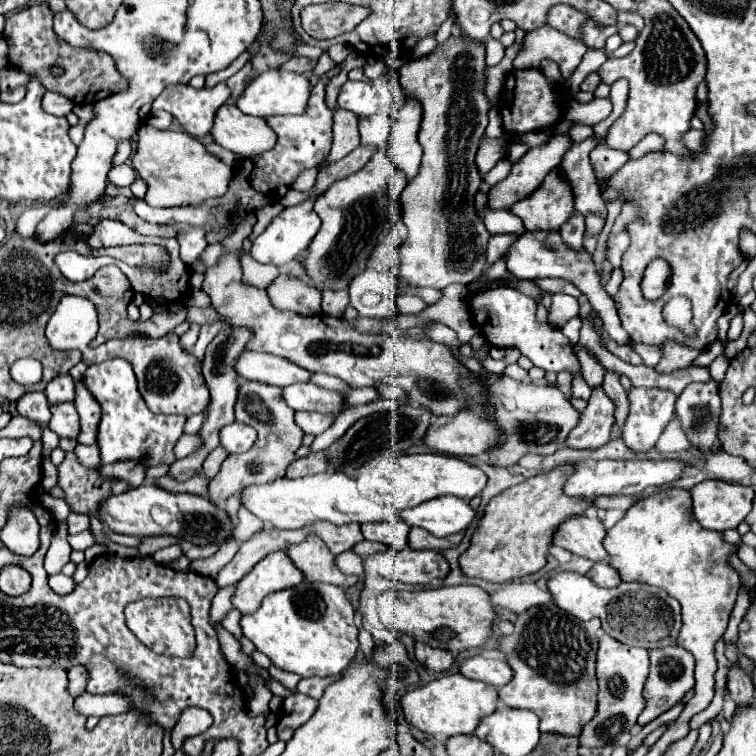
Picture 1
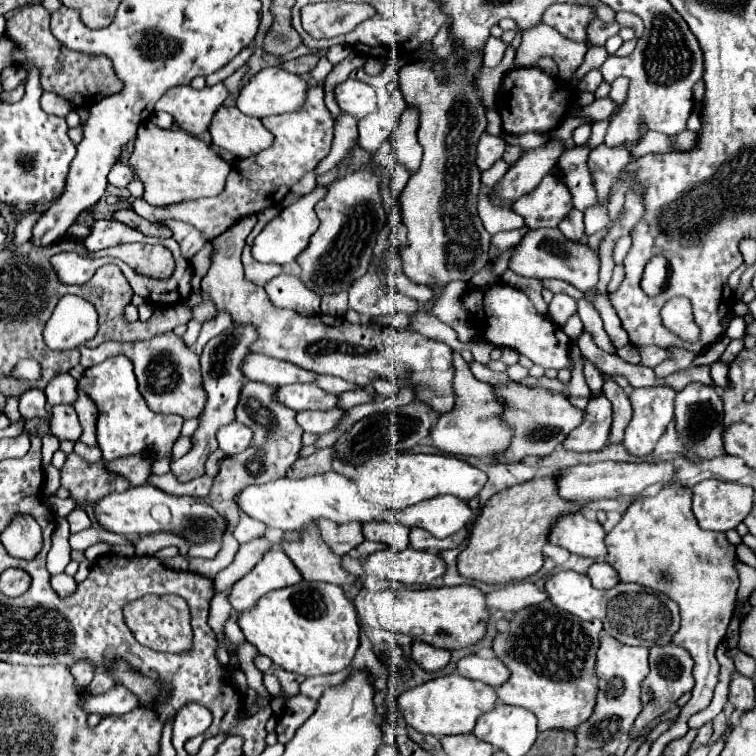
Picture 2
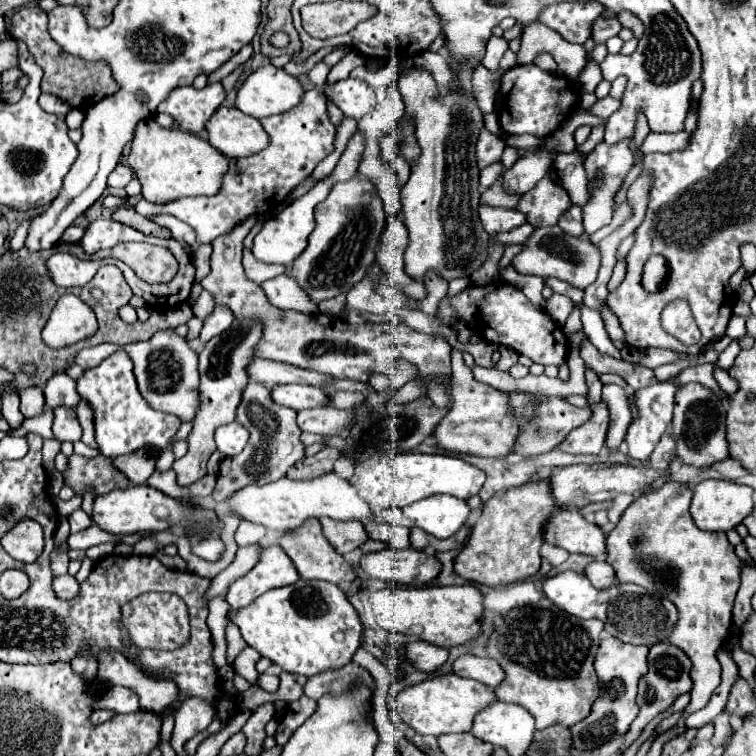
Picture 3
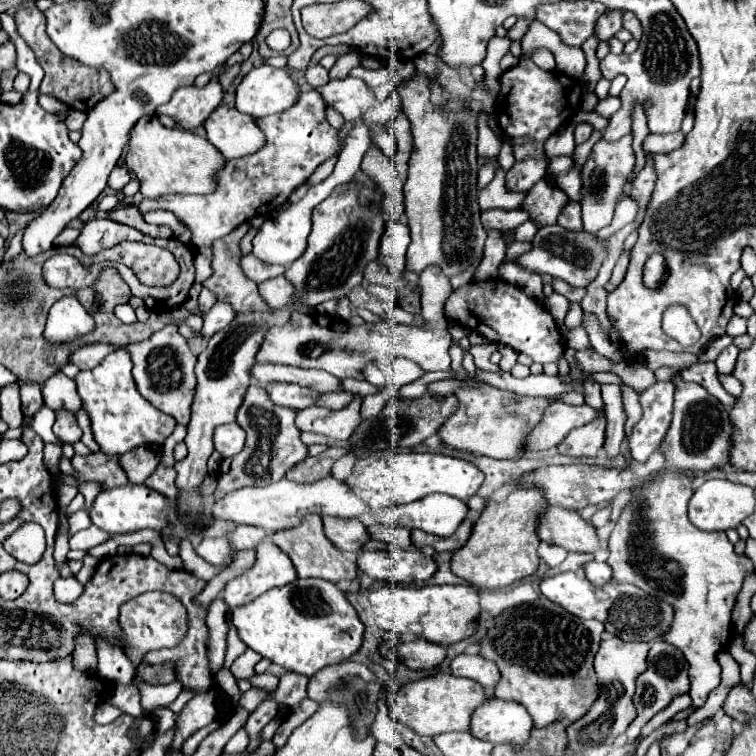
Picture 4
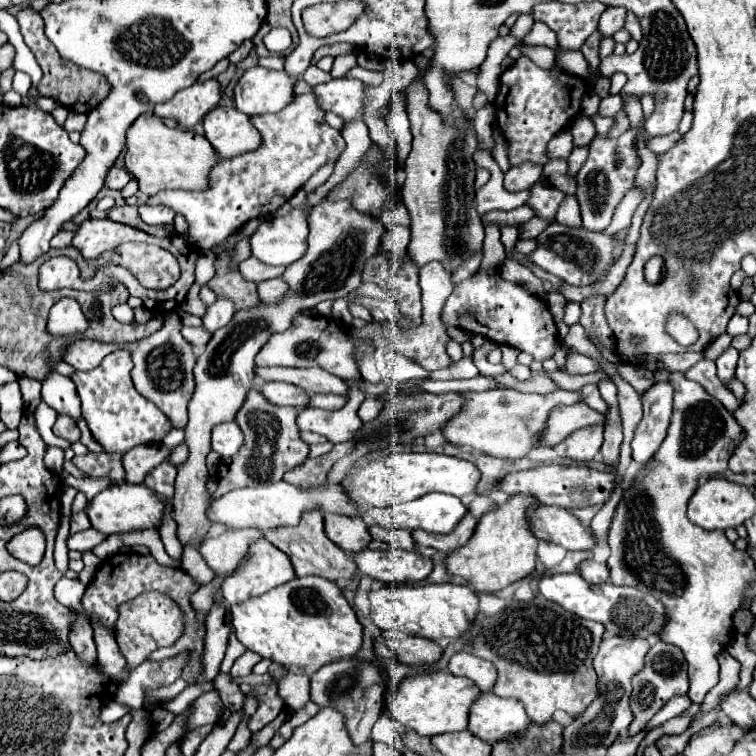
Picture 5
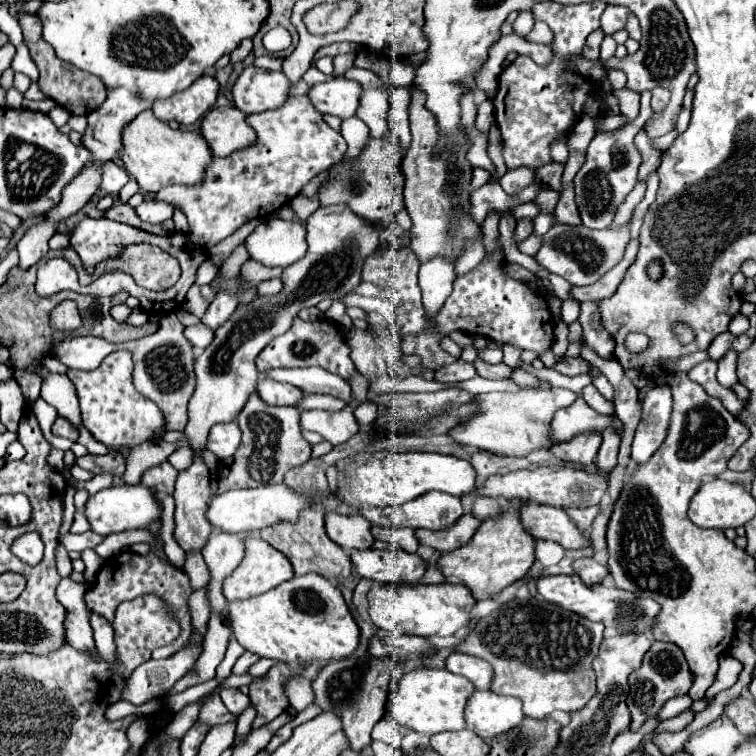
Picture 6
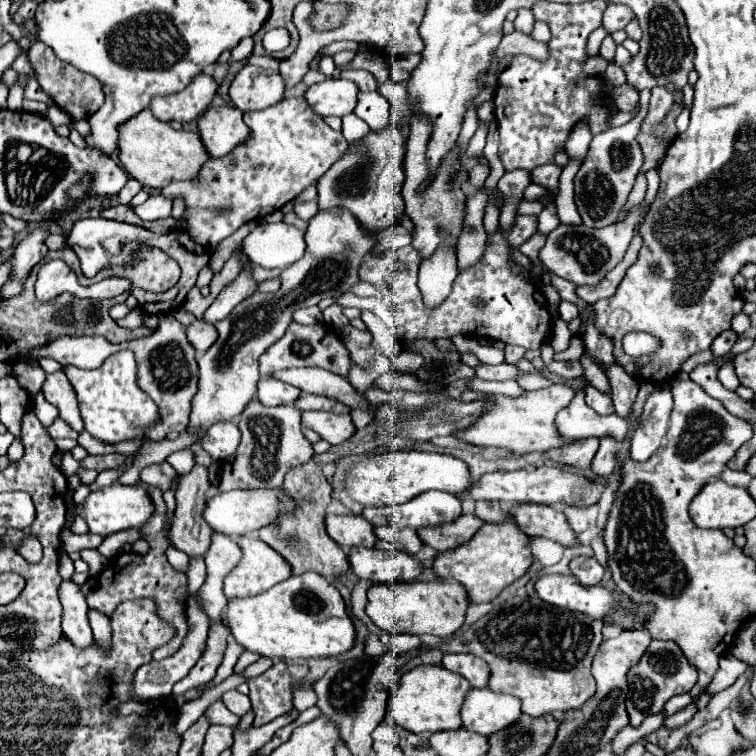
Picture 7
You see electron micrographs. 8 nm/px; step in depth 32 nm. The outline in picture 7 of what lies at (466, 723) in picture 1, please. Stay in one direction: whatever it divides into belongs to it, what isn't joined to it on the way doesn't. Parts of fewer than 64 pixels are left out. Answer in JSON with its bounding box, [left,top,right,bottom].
[388,664,470,734]

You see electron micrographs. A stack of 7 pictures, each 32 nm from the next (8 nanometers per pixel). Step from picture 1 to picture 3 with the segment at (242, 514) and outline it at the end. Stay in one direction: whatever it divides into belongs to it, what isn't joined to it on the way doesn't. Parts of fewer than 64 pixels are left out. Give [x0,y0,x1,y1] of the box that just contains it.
[234,522,266,548]

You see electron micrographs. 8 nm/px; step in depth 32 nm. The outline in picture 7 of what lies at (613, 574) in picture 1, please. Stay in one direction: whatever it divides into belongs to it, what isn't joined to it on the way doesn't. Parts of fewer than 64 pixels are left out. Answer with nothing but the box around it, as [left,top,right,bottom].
[570,556,604,586]

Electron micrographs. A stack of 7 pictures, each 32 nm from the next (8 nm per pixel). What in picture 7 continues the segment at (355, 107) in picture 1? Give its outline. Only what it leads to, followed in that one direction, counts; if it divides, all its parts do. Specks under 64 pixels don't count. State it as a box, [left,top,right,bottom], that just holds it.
[304,78,358,116]

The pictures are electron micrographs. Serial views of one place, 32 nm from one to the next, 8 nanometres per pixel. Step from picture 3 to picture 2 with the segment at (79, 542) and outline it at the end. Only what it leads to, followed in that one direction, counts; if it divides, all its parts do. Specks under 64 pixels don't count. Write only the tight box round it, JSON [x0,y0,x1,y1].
[70,526,130,550]

